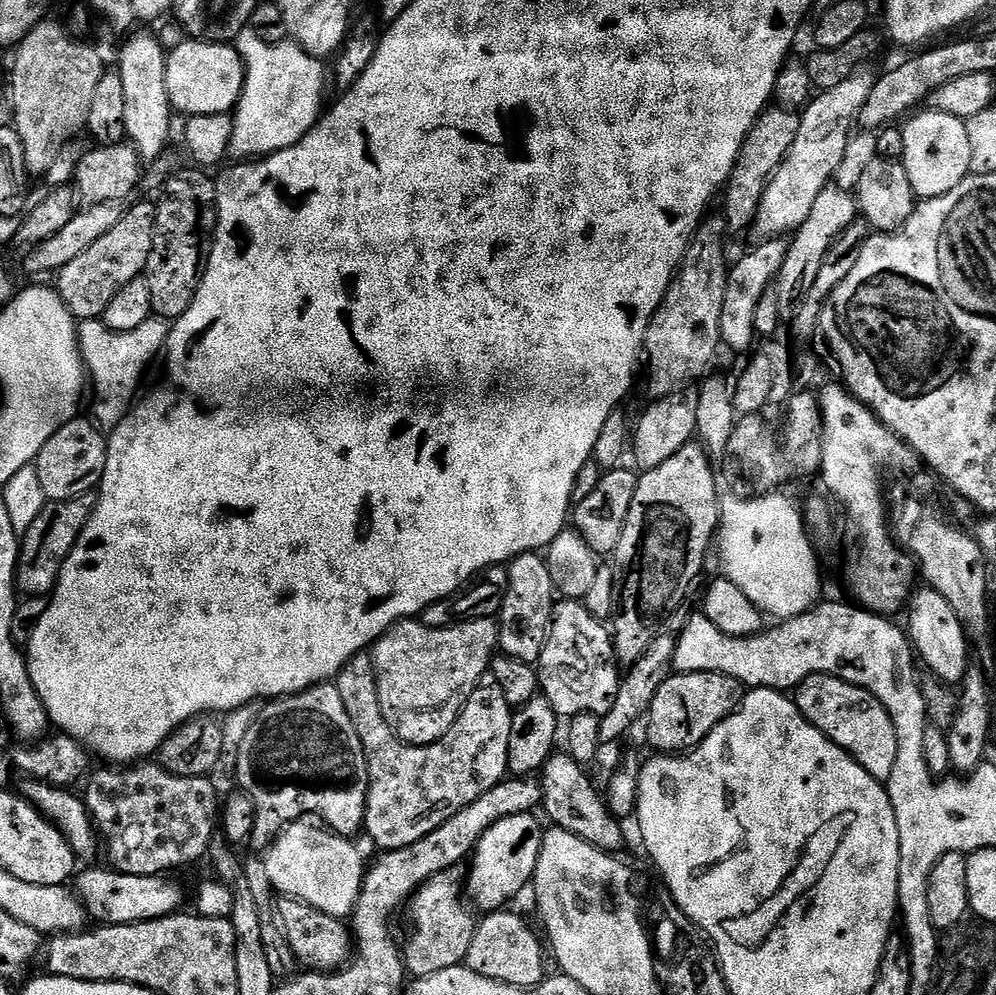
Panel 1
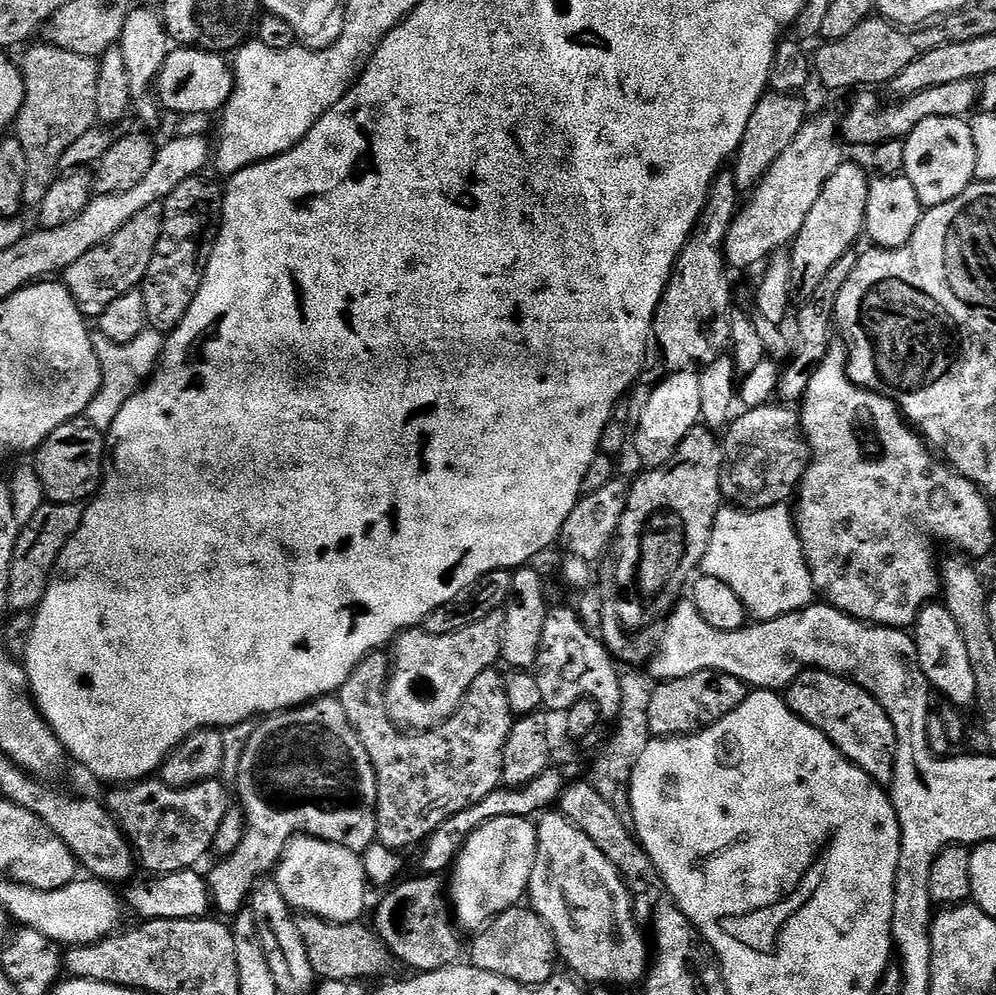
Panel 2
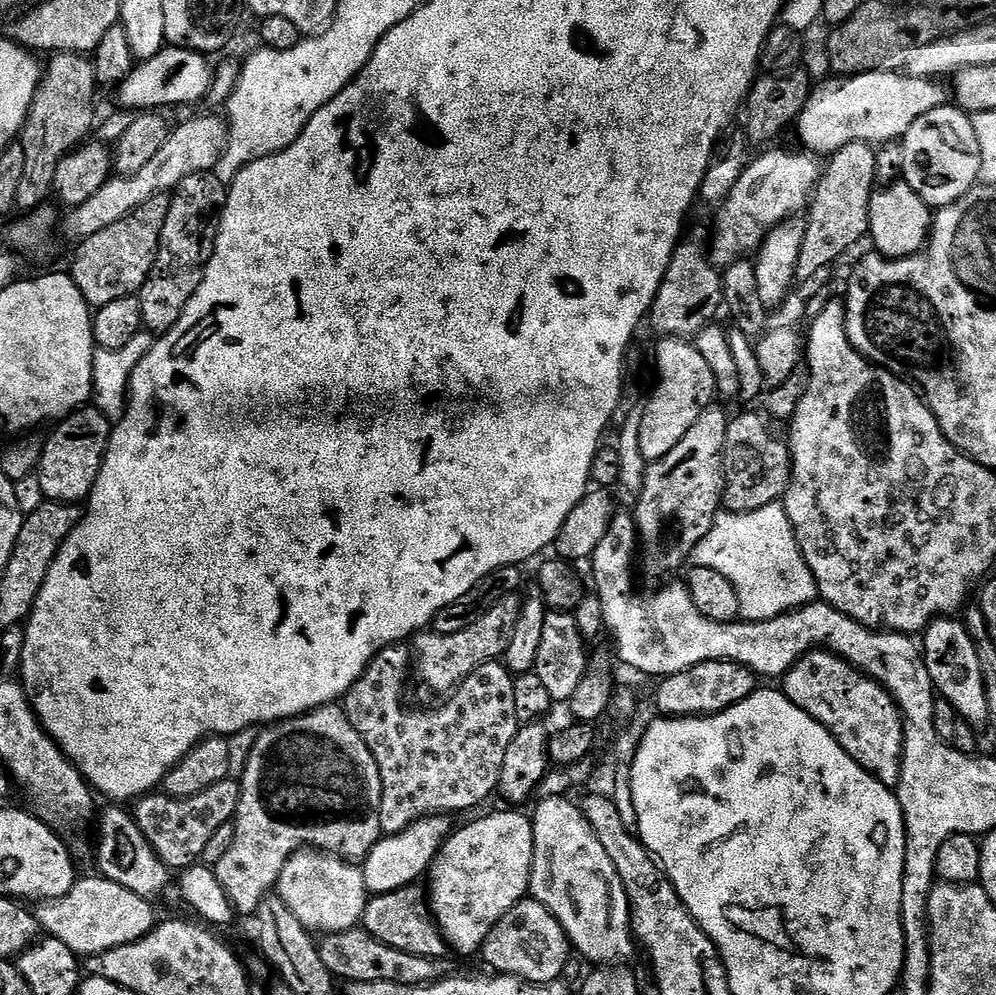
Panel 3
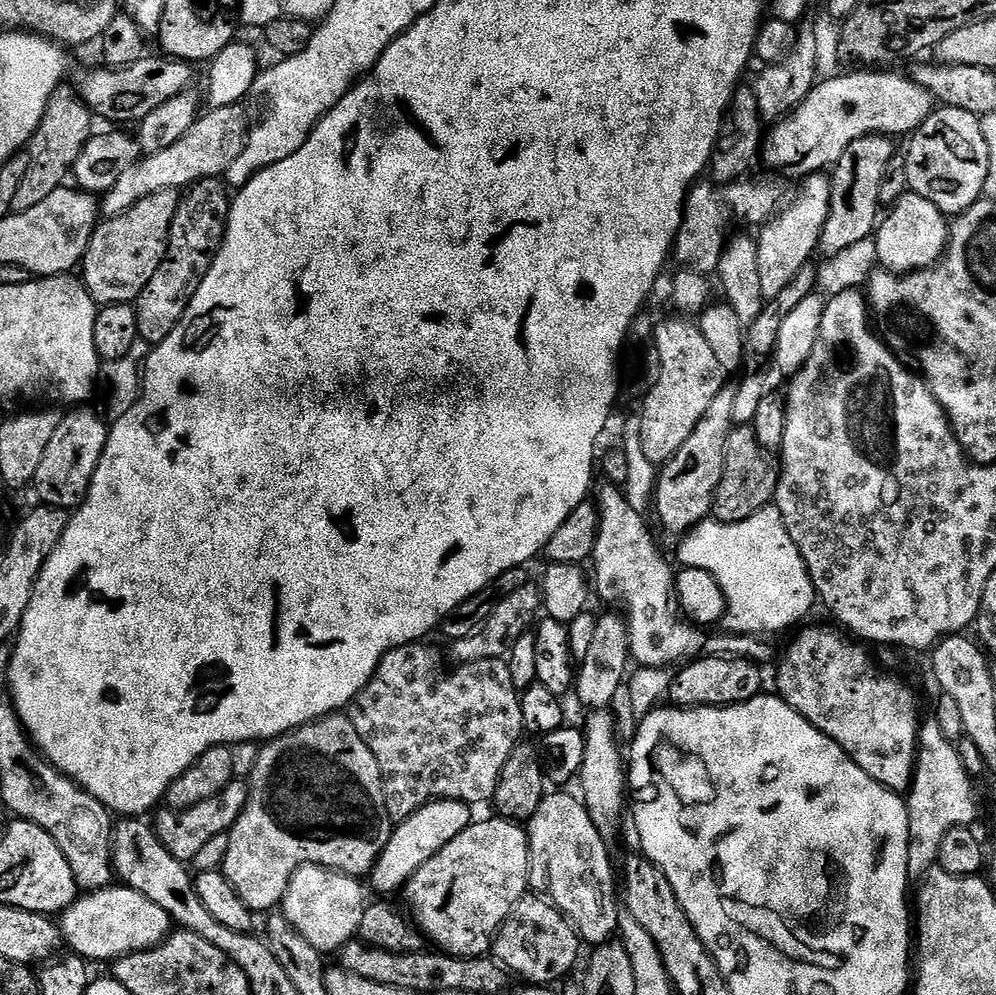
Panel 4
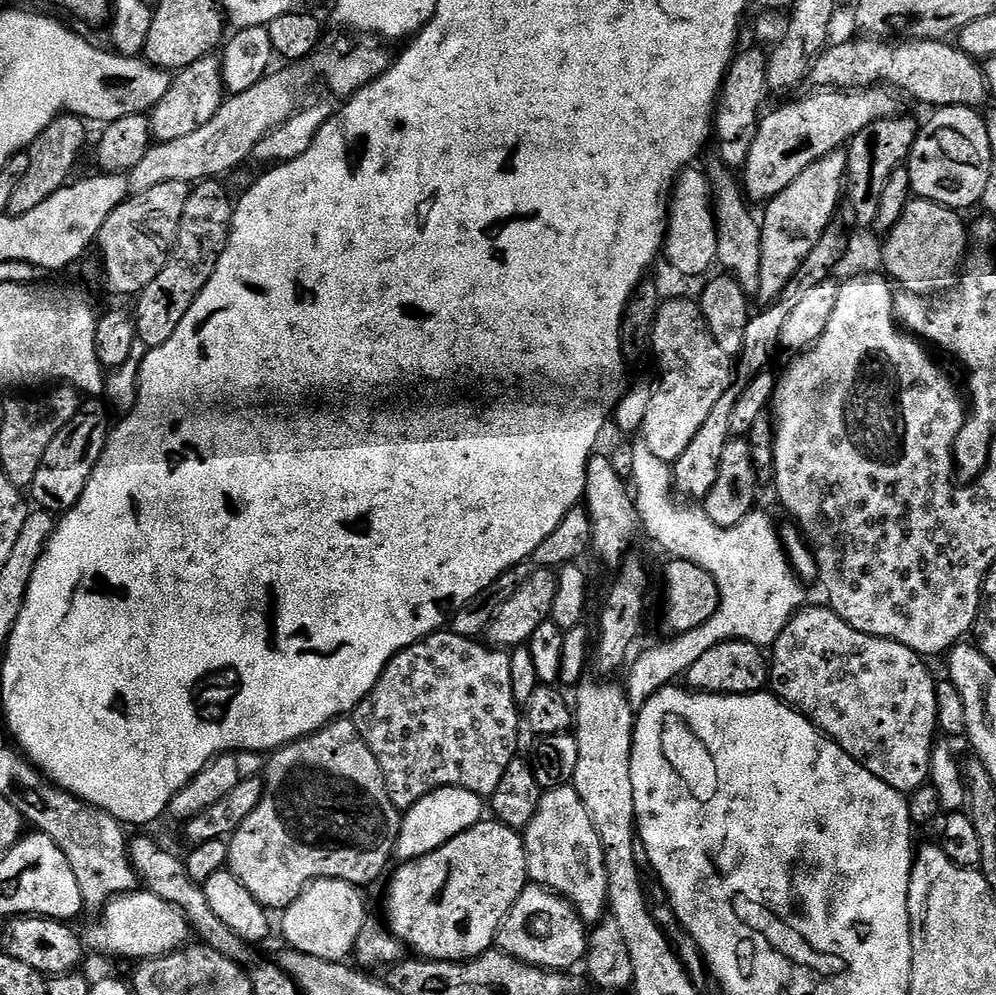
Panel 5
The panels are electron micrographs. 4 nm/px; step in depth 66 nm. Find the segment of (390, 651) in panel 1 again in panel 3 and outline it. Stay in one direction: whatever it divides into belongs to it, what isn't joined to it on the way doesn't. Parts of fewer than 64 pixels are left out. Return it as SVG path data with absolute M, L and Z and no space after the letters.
M513 594L494 602L484 615L478 617L466 630L457 632L433 632L424 630L411 641L410 652L414 657L414 676L424 688L432 692L451 693L463 680L478 666L491 664L503 657L506 646L512 637L516 625L516 617L520 614L522 600L519 595Z

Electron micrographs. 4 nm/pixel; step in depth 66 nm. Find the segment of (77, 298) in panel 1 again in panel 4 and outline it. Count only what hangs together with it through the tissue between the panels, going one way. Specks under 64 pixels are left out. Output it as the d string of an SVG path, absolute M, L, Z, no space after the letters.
M167 188L158 194L150 194L142 198L130 210L120 216L110 216L101 219L92 229L90 246L82 261L82 283L97 305L132 304L146 290L146 282L158 274L158 266L166 258L168 239L170 238L170 222L174 222L174 214L180 205L181 193Z

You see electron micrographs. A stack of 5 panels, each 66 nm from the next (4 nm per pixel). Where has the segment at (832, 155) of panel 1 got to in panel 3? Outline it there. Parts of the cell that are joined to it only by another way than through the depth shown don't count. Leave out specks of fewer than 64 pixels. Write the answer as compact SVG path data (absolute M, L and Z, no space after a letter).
M773 147L764 150L760 157L749 163L747 170L738 178L738 186L730 190L730 198L716 212L714 227L710 232L710 259L714 267L721 270L728 268L738 261L751 257L764 244L764 239L774 231L780 224L793 219L797 214L803 213L809 207L813 199L816 186L820 183L822 175L822 164L811 152L797 150L787 152L784 148Z

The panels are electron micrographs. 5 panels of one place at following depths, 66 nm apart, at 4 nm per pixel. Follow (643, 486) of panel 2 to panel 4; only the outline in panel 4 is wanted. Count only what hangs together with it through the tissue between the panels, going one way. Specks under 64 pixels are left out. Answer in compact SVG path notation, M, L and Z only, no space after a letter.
M725 383L714 402L710 402L706 414L698 418L694 434L690 434L690 438L682 442L682 450L678 450L678 454L674 454L659 469L654 493L654 512L656 508L657 522L672 536L679 537L712 516L714 494L718 490L718 482L722 482L726 438L734 427L732 419L735 393L736 384Z

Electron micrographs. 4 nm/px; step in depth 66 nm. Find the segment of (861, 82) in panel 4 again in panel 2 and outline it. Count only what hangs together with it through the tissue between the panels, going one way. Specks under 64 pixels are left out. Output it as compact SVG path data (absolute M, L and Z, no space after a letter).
M975 80L946 82L943 86L930 86L930 90L922 90L920 94L897 99L892 102L896 104L888 104L885 108L872 92L875 91L857 91L844 120L842 116L842 136L847 143L849 140L852 144L875 146L887 140L904 140L914 130L914 126L918 126L918 122L926 122L926 118L967 117L977 107L980 85Z

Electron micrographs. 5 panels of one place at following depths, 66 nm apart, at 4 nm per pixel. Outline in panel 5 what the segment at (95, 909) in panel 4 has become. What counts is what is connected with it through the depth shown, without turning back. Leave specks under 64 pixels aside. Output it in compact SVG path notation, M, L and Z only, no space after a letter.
M137 890L111 900L108 907L99 913L96 925L86 932L86 944L96 952L113 952L124 955L131 962L153 960L155 956L165 956L185 947L190 940L190 925L182 910L162 902L153 892Z

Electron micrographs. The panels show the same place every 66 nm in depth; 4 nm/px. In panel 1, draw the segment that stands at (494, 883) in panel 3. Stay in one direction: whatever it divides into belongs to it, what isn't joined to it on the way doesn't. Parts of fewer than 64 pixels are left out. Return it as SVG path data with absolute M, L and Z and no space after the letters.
M523 812L510 818L502 818L494 826L490 826L484 831L484 836L480 839L470 857L470 867L466 872L466 892L471 903L475 905L481 913L501 911L524 887L533 883L536 875L536 863L540 853L540 843L544 837L545 829L540 828L535 815Z

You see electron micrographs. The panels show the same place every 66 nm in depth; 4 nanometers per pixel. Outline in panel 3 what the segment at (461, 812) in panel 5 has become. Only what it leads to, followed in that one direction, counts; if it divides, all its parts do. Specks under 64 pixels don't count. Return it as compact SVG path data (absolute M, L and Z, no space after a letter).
M447 815L427 816L398 834L380 839L374 846L374 850L370 850L370 854L362 861L368 893L372 896L381 896L405 888L407 884L416 884L419 876L423 877L431 869L433 860L440 853L440 847L452 835L454 824L448 820L451 819Z

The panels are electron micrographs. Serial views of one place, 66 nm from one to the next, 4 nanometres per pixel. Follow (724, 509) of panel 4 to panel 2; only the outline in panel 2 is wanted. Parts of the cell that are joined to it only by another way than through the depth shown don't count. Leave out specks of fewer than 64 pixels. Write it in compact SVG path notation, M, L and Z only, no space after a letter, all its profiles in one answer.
M767 404L745 409L725 429L722 447L721 497L729 505L750 512L791 501L811 457L811 448L800 425L799 411L791 405Z

